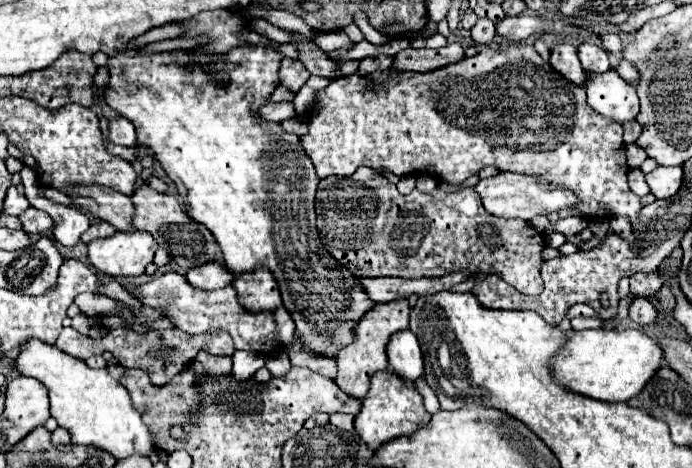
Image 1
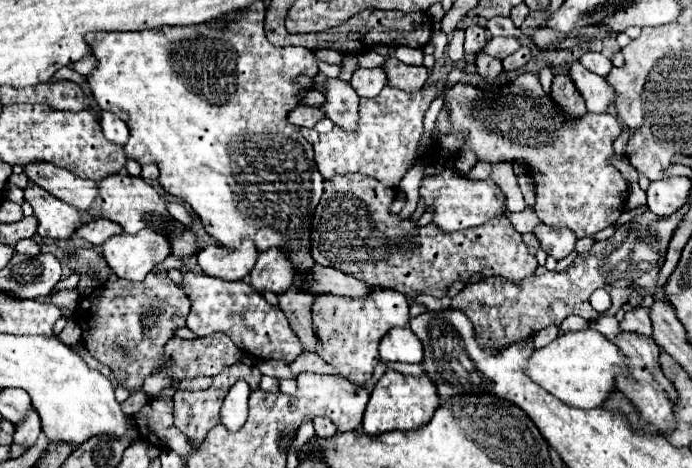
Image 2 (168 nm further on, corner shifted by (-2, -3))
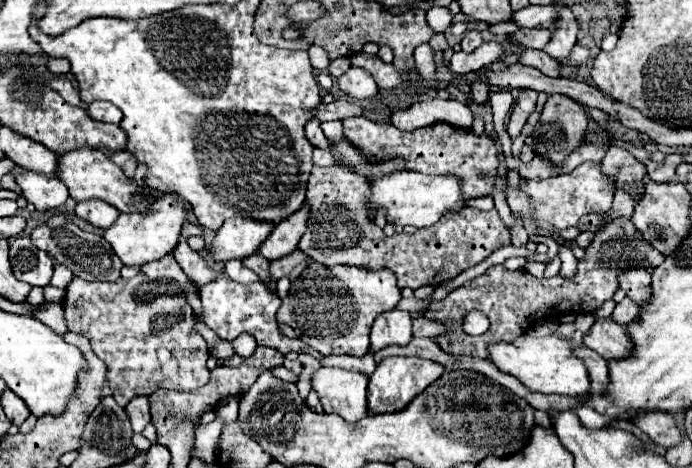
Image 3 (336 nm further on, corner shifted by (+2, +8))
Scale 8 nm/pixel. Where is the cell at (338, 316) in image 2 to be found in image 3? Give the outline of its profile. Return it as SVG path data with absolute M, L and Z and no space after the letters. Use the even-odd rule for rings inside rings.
M309 264L293 282L289 288L289 294L283 298L281 308L277 310L277 322L293 326L295 334L315 348L321 354L351 354L351 356L365 356L369 352L369 332L373 320L385 312L397 306L401 300L401 290L397 286L397 280L389 268L381 270L367 270L367 268L357 268L357 266L333 266L325 268L323 264Z

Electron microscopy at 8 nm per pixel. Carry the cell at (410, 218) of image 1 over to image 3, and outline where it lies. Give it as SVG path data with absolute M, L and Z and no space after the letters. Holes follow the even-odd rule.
M313 166L309 182L307 182L307 200L311 204L311 216L307 220L307 232L299 242L299 250L311 256L315 262L323 266L335 266L335 264L351 264L351 266L365 266L365 268L391 268L397 276L399 288L411 288L417 290L421 286L437 286L445 280L453 280L463 270L483 262L491 252L495 252L501 246L507 246L511 242L509 228L501 222L497 210L483 212L477 208L463 208L461 212L453 212L443 216L437 224L417 230L417 236L405 236L395 234L387 238L381 228L377 228L369 216L367 216L367 198L369 198L369 182L365 176L351 172L345 166Z

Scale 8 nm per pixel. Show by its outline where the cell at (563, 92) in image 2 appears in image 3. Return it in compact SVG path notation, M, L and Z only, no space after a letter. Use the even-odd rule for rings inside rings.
M551 94L543 112L541 112L541 118L539 122L535 124L531 136L535 140L535 154L541 156L543 160L549 160L553 166L559 166L567 160L567 156L579 148L583 142L585 142L585 134L587 134L587 112L581 104L577 104L575 100L567 98L567 96L561 96L561 94Z

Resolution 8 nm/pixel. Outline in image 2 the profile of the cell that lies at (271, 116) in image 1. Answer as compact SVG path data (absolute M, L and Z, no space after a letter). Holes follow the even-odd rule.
M299 105L295 107L293 111L289 111L289 117L287 121L293 123L293 125L299 125L299 127L313 127L319 119L323 117L323 111L317 109L317 107L305 107L305 105Z

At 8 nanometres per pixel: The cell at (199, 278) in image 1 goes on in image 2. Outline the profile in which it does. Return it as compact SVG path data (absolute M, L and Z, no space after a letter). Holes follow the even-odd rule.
M243 239L237 251L219 245L205 247L197 255L197 263L201 271L209 277L219 277L223 281L243 281L251 273L257 255L259 253L255 245L249 239Z

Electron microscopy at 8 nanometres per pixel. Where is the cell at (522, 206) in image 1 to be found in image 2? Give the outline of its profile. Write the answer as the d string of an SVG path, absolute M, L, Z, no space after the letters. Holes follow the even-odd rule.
M451 157L445 159L443 165L445 165L445 171L441 175L425 177L421 183L421 197L425 205L433 205L435 209L433 221L443 231L459 231L467 227L477 227L491 221L493 217L503 217L509 213L505 207L505 195L499 189L499 185L495 185L493 181L469 181L469 179L457 177L453 173Z

